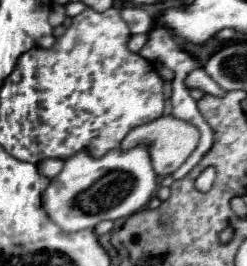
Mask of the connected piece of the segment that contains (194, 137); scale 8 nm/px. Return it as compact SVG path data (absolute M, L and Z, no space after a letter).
M162 115L150 123L144 123L136 129L132 129L124 141L122 141L122 149L130 149L134 147L136 143L140 141L150 141L150 157L152 157L152 163L154 163L154 171L158 171L160 177L166 177L166 175L172 175L188 157L190 153L198 147L198 141L200 141L200 131L192 125L192 123L186 123L178 117L172 117L172 115Z

